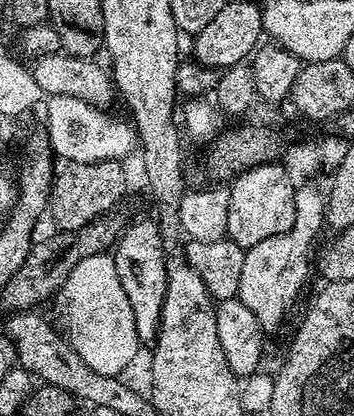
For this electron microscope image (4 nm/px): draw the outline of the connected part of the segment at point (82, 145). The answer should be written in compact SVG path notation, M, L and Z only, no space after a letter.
M50 94L44 103L45 126L50 146L58 159L71 162L116 162L134 153L139 139L132 121L112 118L109 110L75 100L71 96Z

